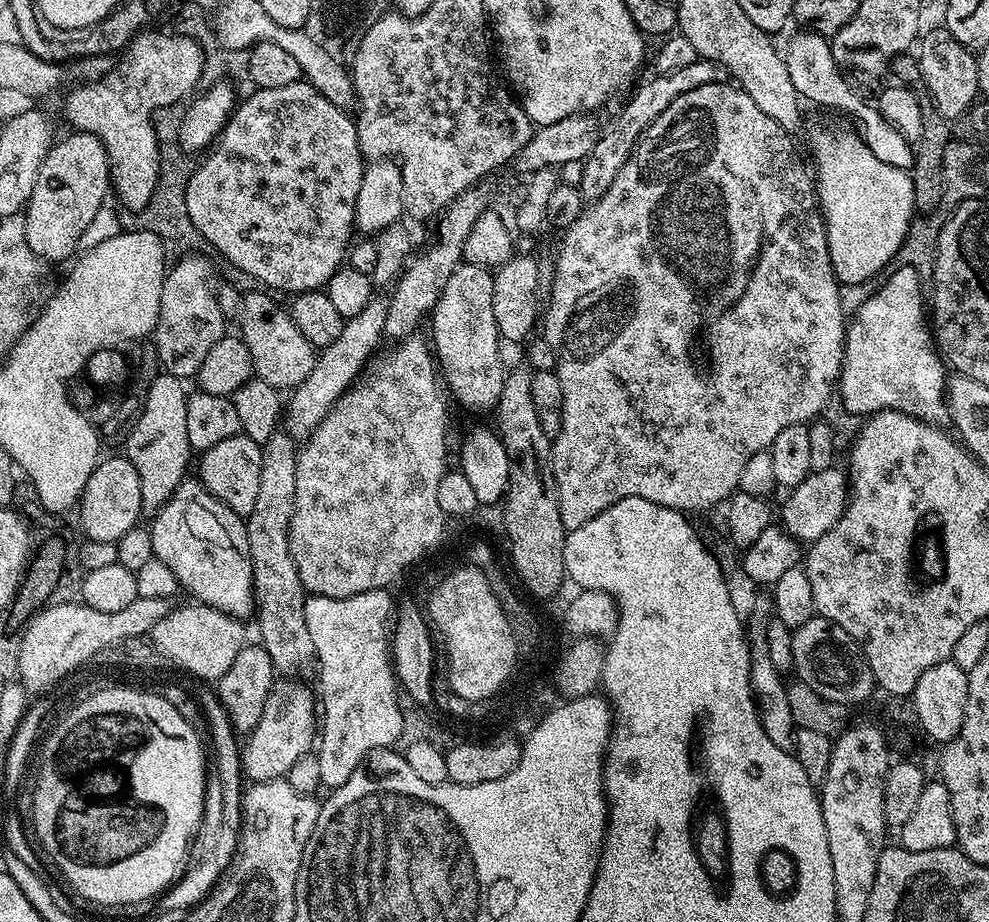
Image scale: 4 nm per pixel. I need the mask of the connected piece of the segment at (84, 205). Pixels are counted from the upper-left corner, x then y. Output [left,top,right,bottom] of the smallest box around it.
[22,131,110,262]

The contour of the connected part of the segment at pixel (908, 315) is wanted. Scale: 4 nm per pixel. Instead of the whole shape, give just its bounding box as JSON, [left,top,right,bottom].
[838,268,949,426]

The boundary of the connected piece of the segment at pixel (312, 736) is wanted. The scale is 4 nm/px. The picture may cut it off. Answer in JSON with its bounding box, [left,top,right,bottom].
[242,688,318,782]

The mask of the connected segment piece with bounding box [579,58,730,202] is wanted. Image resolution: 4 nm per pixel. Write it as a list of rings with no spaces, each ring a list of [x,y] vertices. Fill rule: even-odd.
[[[698,58],[690,62],[690,66],[684,66],[682,70],[670,70],[653,75],[653,80],[648,80],[645,84],[640,84],[636,88],[636,93],[625,102],[620,108],[620,113],[612,120],[612,125],[606,127],[599,133],[596,144],[584,160],[584,170],[582,172],[582,182],[580,183],[580,193],[585,202],[591,202],[602,198],[606,190],[610,190],[614,178],[626,166],[638,138],[674,102],[674,98],[682,98],[682,94],[690,94],[690,90],[698,90],[698,86],[707,84],[727,84],[730,77],[727,69],[720,67],[715,60],[705,60]]]

